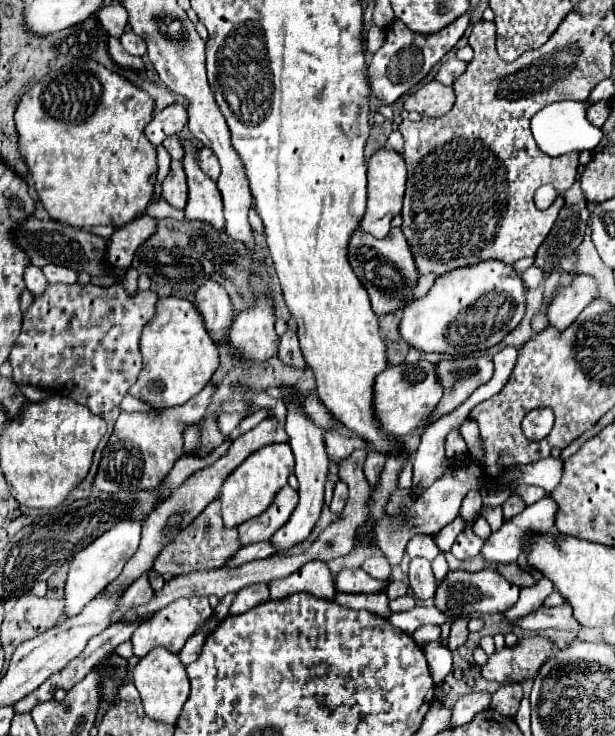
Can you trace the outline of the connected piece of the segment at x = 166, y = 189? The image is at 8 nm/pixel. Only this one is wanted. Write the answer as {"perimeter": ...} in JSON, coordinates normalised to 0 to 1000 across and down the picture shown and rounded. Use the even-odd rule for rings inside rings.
{"perimeter":[[[278,220],[278,231],[272,242],[265,245],[265,269],[285,280],[285,283],[301,283],[304,277],[304,247],[301,247],[301,231],[294,220]]]}

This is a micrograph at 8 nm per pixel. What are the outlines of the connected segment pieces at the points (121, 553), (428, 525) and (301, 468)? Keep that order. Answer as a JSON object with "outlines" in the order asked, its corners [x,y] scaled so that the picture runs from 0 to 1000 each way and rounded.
{"outlines":[[[[193,709],[190,715],[184,715],[184,720],[174,720],[164,731],[148,736],[138,747],[132,747],[119,758],[112,785],[109,785],[109,799],[106,799],[106,837],[109,840],[128,834],[138,826],[138,821],[145,821],[180,788],[187,788],[197,780],[203,764],[223,750],[226,734],[229,734],[226,709]]],[[[756,625],[746,628],[740,633],[730,633],[724,639],[724,644],[707,652],[668,688],[668,693],[662,698],[652,701],[626,701],[620,709],[613,709],[610,723],[613,723],[613,745],[620,745],[620,750],[626,753],[626,758],[633,761],[636,769],[649,766],[655,753],[659,753],[659,739],[675,728],[675,726],[711,726],[720,715],[733,712],[743,701],[746,701],[746,688],[750,679],[756,677],[756,671],[769,663],[782,663],[785,660],[785,641],[776,639],[776,628],[769,625]]],[[[467,552],[467,576],[463,576],[463,587],[470,590],[470,603],[476,609],[480,617],[480,647],[486,652],[486,688],[483,693],[473,698],[470,709],[463,715],[457,715],[457,720],[450,720],[441,731],[441,736],[454,745],[463,747],[463,742],[480,742],[483,736],[493,736],[506,717],[512,715],[522,690],[525,690],[525,658],[528,658],[528,647],[535,639],[535,622],[528,614],[528,598],[525,598],[525,584],[515,584],[515,579],[509,579],[509,573],[502,573],[489,557],[483,557],[483,552]]]]}

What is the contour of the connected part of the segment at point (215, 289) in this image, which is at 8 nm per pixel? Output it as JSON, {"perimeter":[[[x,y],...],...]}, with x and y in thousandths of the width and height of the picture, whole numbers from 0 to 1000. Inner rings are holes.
{"perimeter":[[[337,380],[320,394],[320,418],[333,435],[333,443],[346,459],[366,457],[379,435],[379,413],[353,383]]]}

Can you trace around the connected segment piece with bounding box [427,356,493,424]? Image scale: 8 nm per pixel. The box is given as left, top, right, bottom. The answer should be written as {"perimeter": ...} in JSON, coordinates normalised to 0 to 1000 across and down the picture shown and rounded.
{"perimeter":[[[750,486],[711,492],[711,516],[720,527],[720,541],[698,563],[698,576],[750,552],[782,522],[802,511],[798,486]]]}

